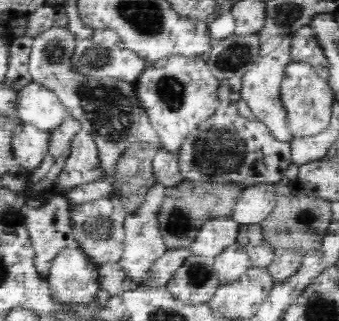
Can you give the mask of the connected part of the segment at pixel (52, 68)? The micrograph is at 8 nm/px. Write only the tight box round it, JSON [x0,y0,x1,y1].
[27,27,142,206]

